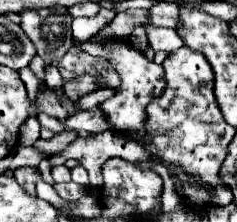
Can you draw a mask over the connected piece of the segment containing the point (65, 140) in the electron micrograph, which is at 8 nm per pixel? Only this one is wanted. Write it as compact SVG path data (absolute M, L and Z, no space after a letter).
M66 129L66 131L62 131L62 133L56 133L50 141L42 141L42 139L38 139L38 141L36 141L36 147L42 149L44 153L48 153L48 155L56 155L56 153L60 153L62 149L66 149L76 137L78 137L76 131Z

